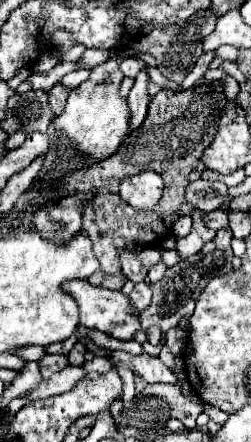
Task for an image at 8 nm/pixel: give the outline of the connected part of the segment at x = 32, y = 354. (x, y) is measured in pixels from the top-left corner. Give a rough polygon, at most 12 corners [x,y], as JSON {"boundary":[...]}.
{"boundary":[[42,346],[16,350],[24,360],[40,360],[46,352]]}

